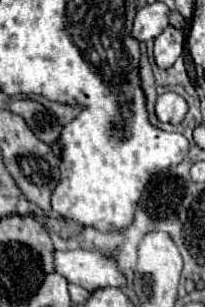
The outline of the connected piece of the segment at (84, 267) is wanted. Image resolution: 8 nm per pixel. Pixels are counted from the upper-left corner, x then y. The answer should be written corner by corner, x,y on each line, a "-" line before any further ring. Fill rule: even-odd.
56,251
54,265
68,283
80,285
88,291
102,287
122,287
126,283
124,275
114,269
114,261
98,251

